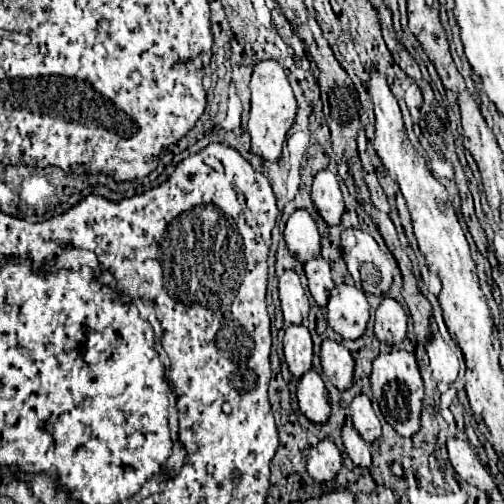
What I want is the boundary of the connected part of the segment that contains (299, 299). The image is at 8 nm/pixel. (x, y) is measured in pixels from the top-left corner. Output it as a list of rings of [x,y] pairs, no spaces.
[[[286,269],[280,275],[278,291],[280,291],[284,321],[286,323],[302,323],[308,317],[310,303],[308,303],[308,297],[306,297],[304,289],[302,289],[300,277],[294,269]]]

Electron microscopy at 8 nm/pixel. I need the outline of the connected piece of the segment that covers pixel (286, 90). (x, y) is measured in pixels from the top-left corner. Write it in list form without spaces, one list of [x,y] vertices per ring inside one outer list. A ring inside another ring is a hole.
[[[260,61],[254,67],[250,91],[252,91],[252,111],[250,111],[248,131],[252,137],[252,151],[266,161],[276,161],[280,159],[282,143],[296,117],[296,97],[292,93],[284,69],[276,61]]]

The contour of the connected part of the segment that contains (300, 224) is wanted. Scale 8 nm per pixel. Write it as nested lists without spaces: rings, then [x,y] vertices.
[[[296,209],[284,229],[284,241],[292,257],[308,261],[320,253],[320,233],[306,209]]]

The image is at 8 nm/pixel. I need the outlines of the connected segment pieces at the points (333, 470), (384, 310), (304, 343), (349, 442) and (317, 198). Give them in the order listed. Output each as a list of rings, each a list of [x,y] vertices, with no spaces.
[[[330,439],[320,441],[308,453],[308,473],[318,483],[334,479],[336,473],[340,471],[340,465],[342,465],[342,455],[334,445],[334,441]]]
[[[384,297],[380,307],[374,313],[374,333],[382,345],[396,345],[406,337],[406,311],[404,307],[392,299]]]
[[[304,325],[284,329],[284,357],[294,377],[302,377],[312,367],[312,339]]]
[[[344,425],[342,427],[342,441],[344,441],[346,455],[356,465],[362,465],[362,467],[370,465],[370,447],[366,445],[366,441],[362,441],[360,433],[352,425]]]
[[[322,169],[316,173],[312,183],[312,201],[320,217],[328,225],[338,225],[344,213],[344,199],[338,185],[338,179],[332,171]]]

